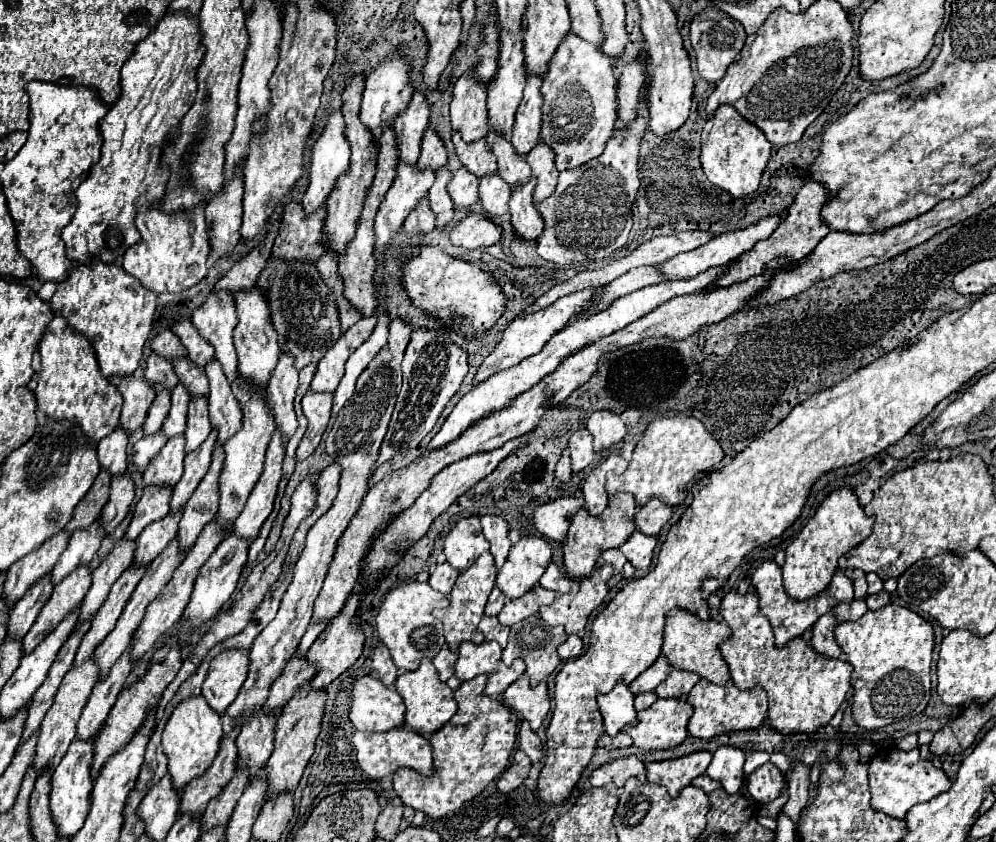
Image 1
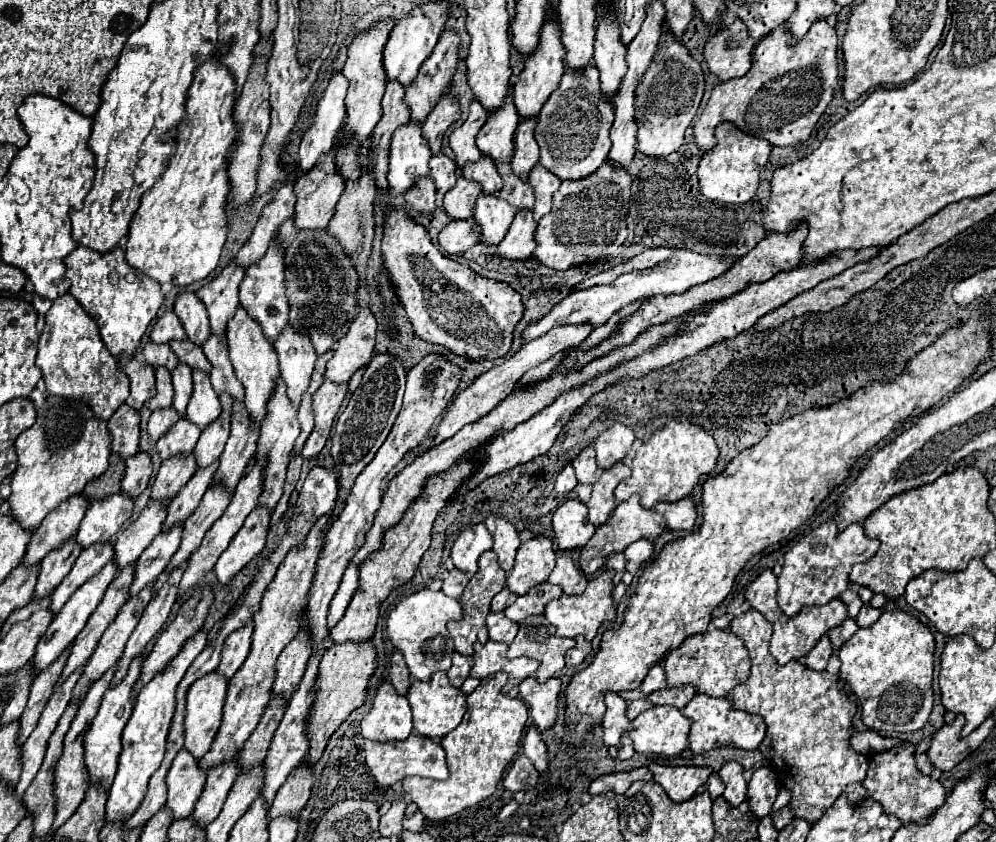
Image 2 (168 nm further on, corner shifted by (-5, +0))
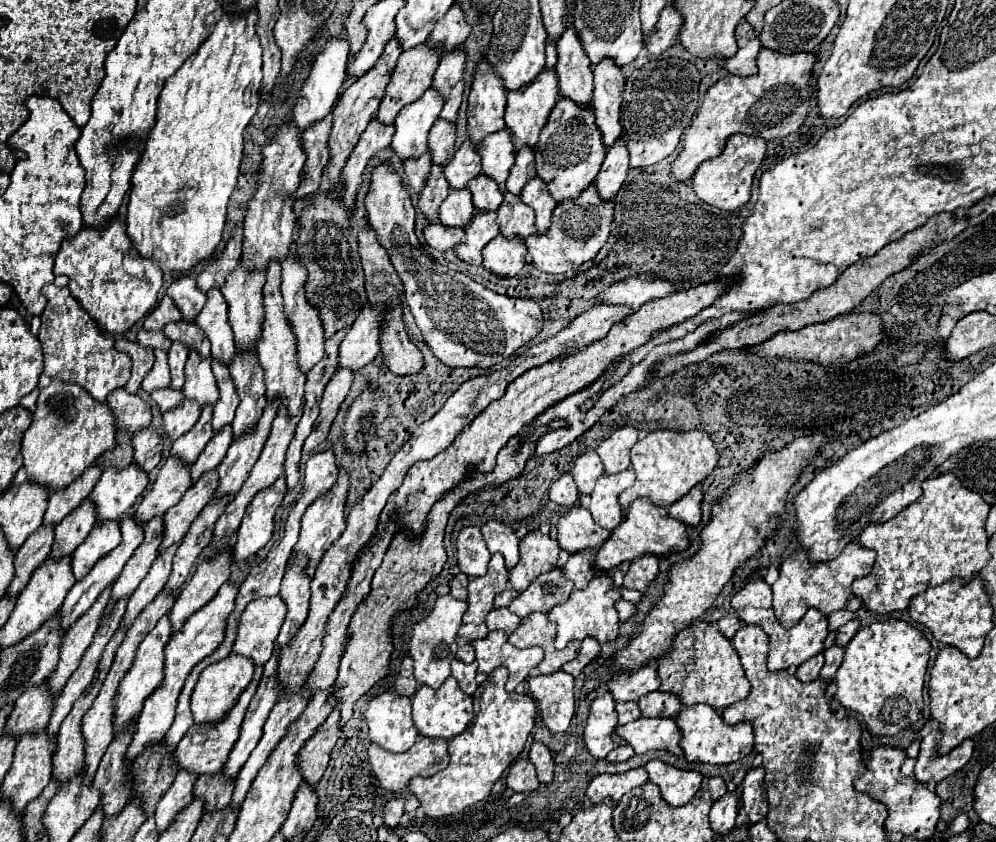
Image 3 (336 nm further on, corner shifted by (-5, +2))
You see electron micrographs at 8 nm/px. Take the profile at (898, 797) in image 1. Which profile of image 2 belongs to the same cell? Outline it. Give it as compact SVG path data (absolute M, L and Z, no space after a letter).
M898 743L888 751L872 755L864 787L868 791L868 797L878 801L888 815L896 815L902 823L926 821L930 813L934 813L946 799L946 789L942 787L942 783L922 775L916 767L916 753L914 745L910 743Z

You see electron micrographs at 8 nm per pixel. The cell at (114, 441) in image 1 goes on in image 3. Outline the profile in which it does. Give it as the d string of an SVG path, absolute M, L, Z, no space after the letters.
M124 387L114 389L108 395L108 403L116 415L116 425L118 427L128 427L132 433L138 429L144 429L150 425L150 405L140 399L138 395L126 393Z

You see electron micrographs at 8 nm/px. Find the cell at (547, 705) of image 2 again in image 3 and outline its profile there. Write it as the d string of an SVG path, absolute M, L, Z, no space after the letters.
M564 671L530 677L530 695L540 707L542 721L552 733L568 729L574 715L574 677Z

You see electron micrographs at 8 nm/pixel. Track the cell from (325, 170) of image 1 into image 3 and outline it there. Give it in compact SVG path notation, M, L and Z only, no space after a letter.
M330 37L326 47L314 57L312 61L312 69L308 79L304 81L296 105L294 105L294 121L298 123L298 127L304 131L308 129L312 123L320 121L322 117L326 117L332 109L332 105L338 99L338 91L346 79L346 61L348 61L348 41L346 39L338 39L338 37Z

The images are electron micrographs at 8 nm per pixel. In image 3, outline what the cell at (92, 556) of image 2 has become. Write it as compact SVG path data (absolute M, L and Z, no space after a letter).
M98 521L86 541L72 553L72 571L76 579L82 579L94 563L120 545L120 525L118 521Z

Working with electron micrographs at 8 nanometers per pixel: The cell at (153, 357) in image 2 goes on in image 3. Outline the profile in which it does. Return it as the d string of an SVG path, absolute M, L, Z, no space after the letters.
M140 329L138 331L138 343L146 345L146 347L152 347L152 349L164 349L164 351L168 351L168 347L170 347L170 339L162 331Z

